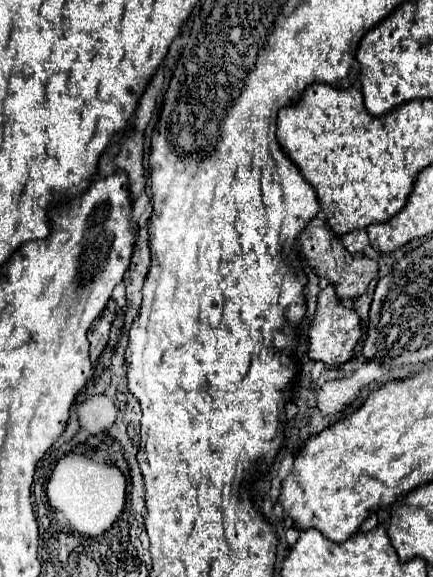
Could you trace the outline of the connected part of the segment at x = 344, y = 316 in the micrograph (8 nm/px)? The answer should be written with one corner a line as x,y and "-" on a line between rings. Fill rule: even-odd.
327,285
319,293
317,315
315,315
315,321
309,327
309,357
313,361
323,361
331,369
339,367
345,361
353,359
355,345
361,341
361,337
363,337
363,329
361,329
359,315
355,313
355,309
349,309
341,303
333,285

